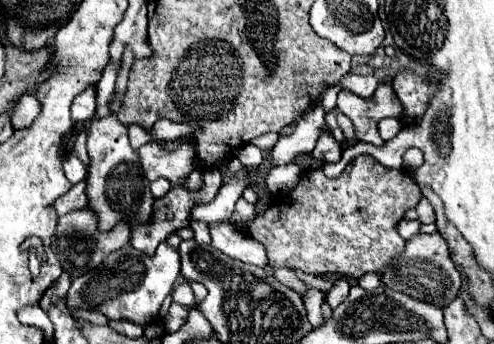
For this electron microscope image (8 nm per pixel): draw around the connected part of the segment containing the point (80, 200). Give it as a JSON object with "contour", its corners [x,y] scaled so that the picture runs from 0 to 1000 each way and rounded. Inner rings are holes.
{"contour":[[[174,523],[150,535],[130,570],[121,570],[109,593],[117,628],[134,622],[134,616],[146,616],[146,610],[158,610],[158,605],[170,605],[174,599]]]}

